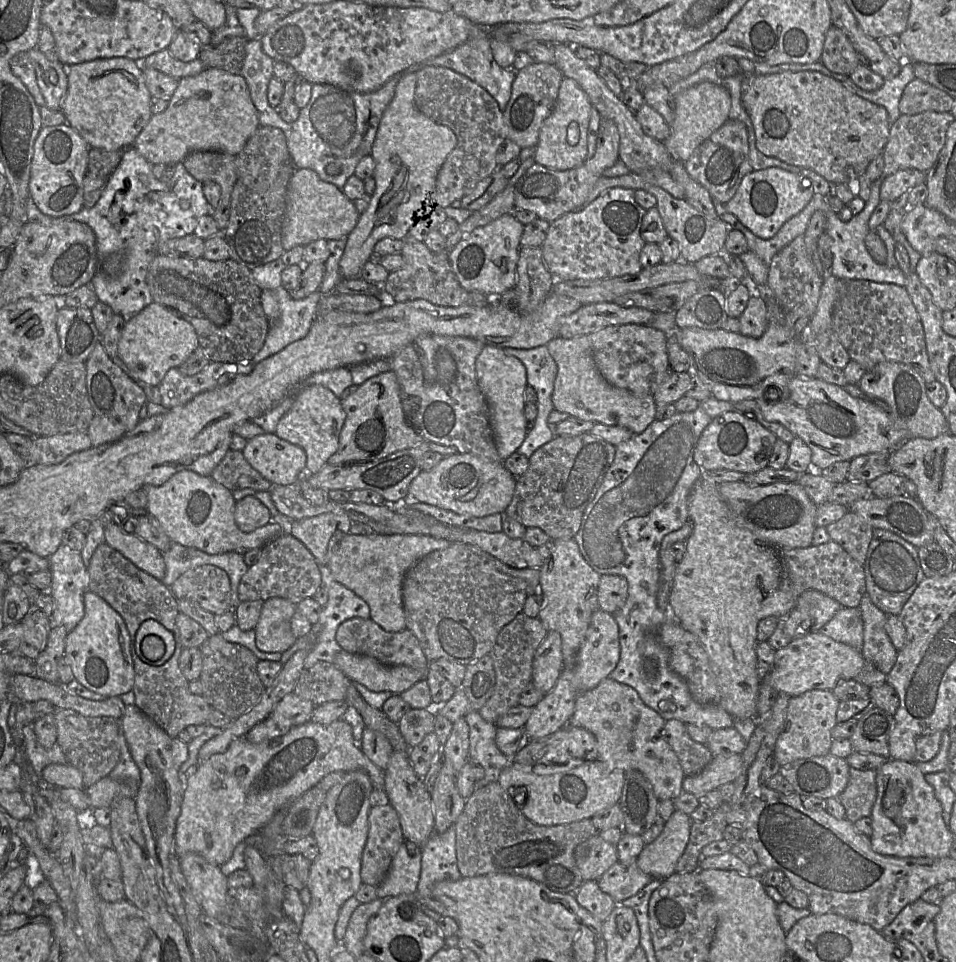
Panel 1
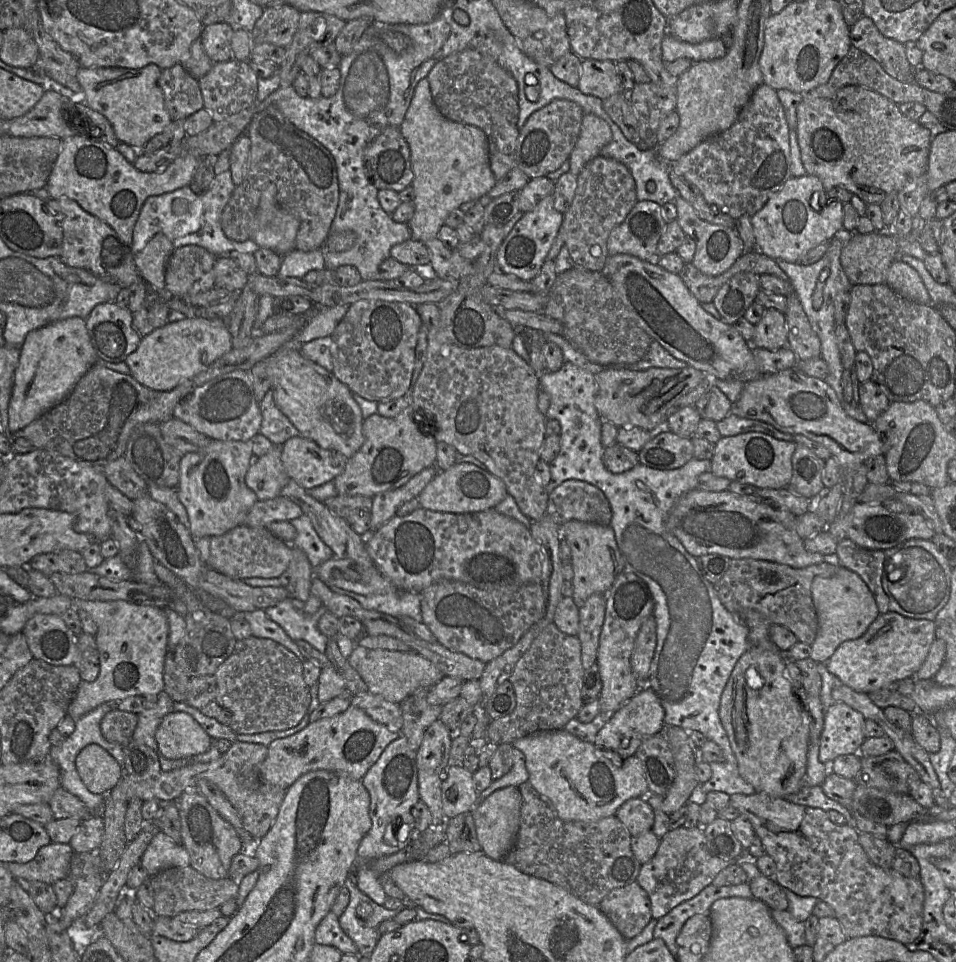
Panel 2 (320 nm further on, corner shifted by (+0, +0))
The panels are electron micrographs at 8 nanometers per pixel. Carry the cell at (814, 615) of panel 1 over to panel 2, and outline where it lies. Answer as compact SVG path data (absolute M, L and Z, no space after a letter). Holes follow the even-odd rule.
M840 567L831 577L814 577L811 595L817 613L818 630L810 646L809 658L817 663L826 663L843 642L861 637L880 614L867 585L847 568Z

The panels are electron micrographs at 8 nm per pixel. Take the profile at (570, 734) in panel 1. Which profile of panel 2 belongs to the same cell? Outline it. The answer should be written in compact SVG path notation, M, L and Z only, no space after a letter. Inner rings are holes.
M650 688L640 689L608 717L597 733L594 744L607 751L618 752L623 759L633 756L642 742L662 731L664 717L664 708L656 694Z

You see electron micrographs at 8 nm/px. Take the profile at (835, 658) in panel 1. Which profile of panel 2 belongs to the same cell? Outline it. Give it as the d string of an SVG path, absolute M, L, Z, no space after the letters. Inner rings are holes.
M888 611L879 614L867 631L859 638L843 642L825 663L828 671L843 685L857 692L870 693L904 678L914 678L924 663L932 642L936 639L935 625L931 620L913 619Z

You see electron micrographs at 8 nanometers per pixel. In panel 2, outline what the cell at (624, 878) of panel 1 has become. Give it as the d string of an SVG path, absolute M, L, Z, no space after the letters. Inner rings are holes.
M702 826L669 830L660 840L655 855L642 864L636 882L646 891L653 919L659 919L680 903L711 885L716 875L729 865L710 854Z

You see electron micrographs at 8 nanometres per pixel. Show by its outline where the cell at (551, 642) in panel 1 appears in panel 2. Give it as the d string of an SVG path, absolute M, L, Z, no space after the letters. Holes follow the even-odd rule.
M606 594L591 595L579 608L577 637L581 642L581 661L585 670L596 663L605 611Z

